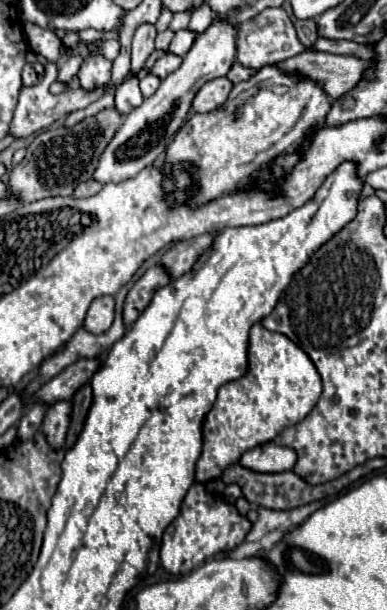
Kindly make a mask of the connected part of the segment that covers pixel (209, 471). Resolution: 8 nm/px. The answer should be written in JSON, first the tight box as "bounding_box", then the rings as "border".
{"bounding_box":[195,323,323,483],"border":[[[259,323],[253,325],[251,335],[249,335],[249,371],[241,379],[229,381],[219,389],[217,401],[213,409],[209,411],[203,425],[203,451],[195,465],[195,479],[199,483],[217,479],[229,465],[235,465],[245,451],[273,441],[285,427],[291,427],[303,421],[309,415],[309,411],[315,407],[315,403],[319,401],[321,391],[323,391],[321,375],[303,349],[299,349],[283,333],[267,331]]]}

